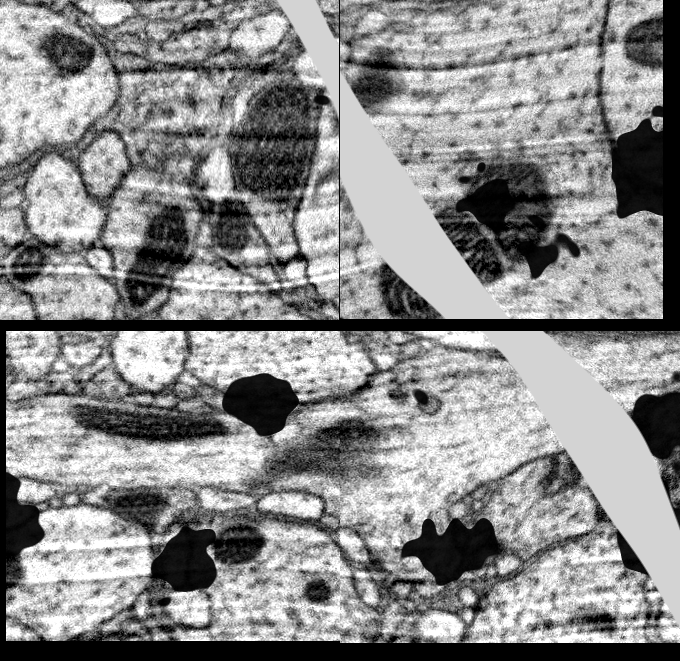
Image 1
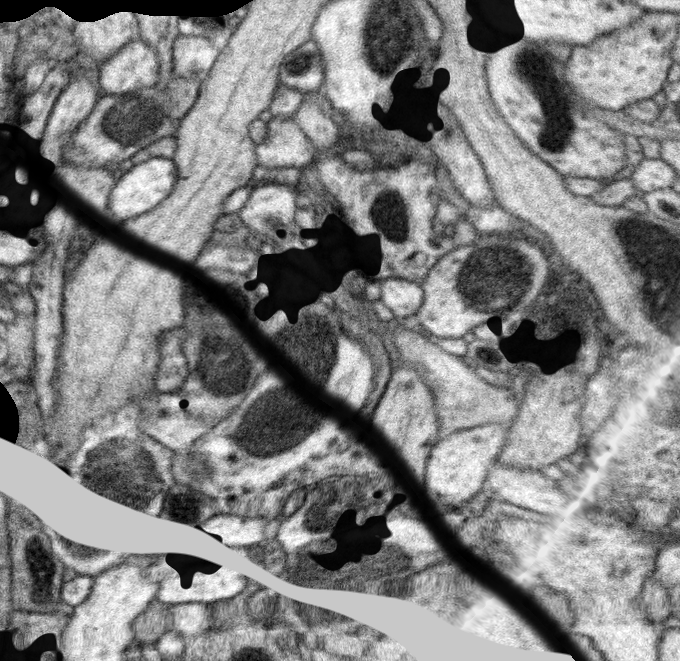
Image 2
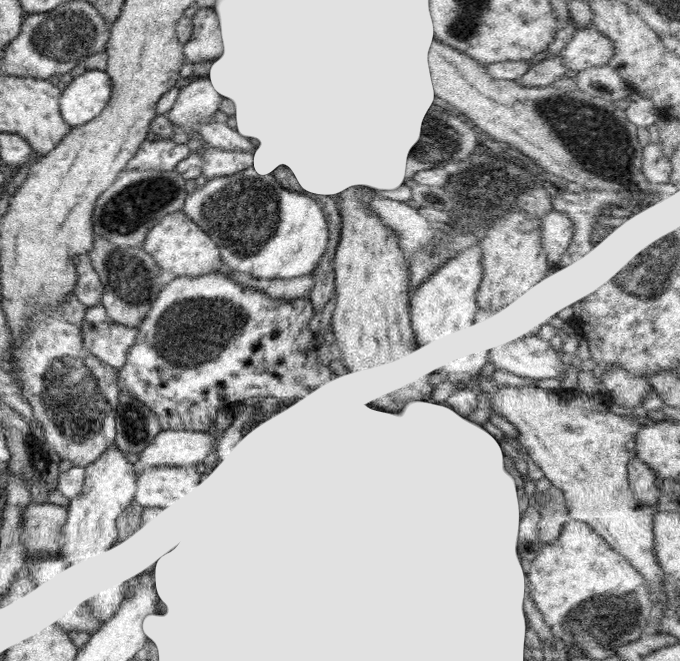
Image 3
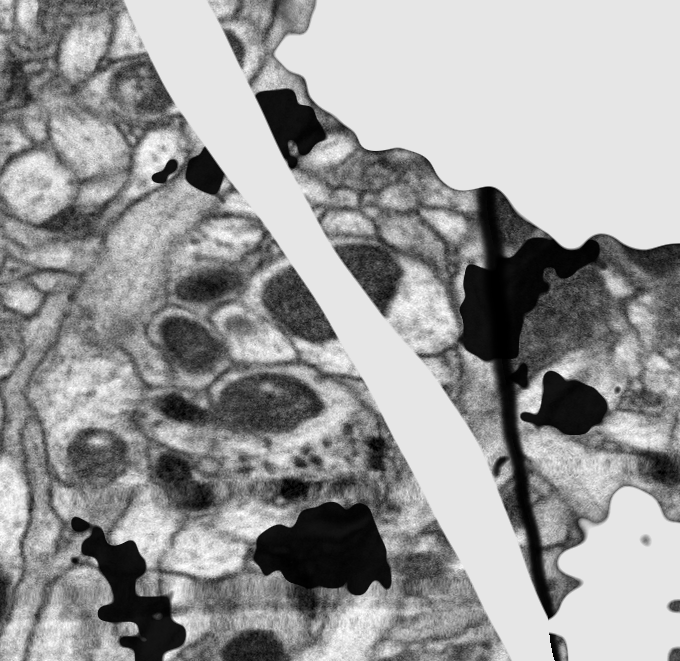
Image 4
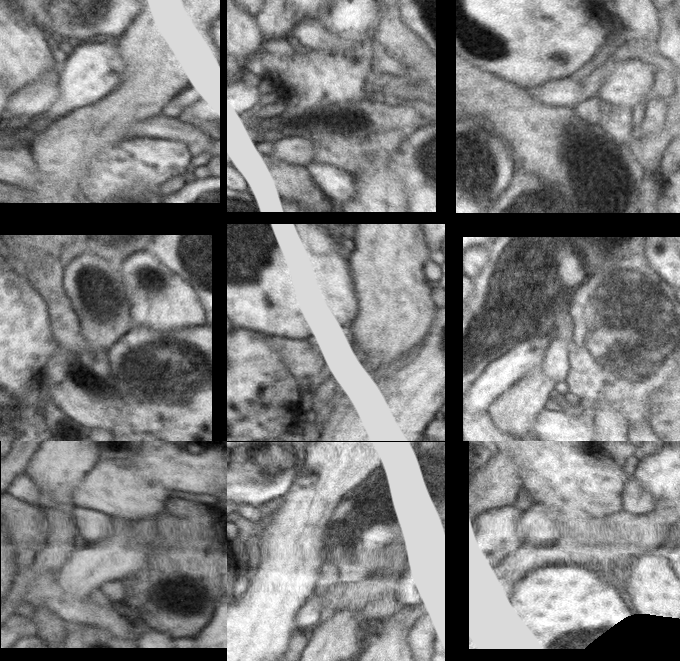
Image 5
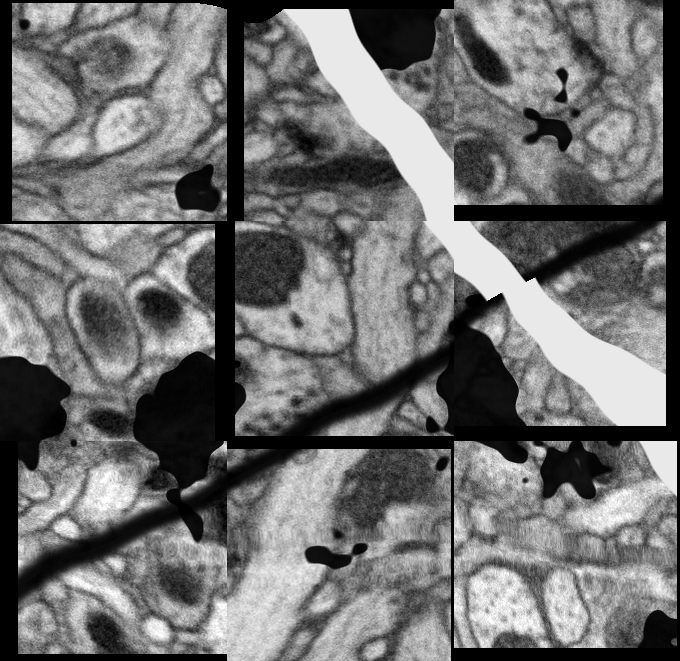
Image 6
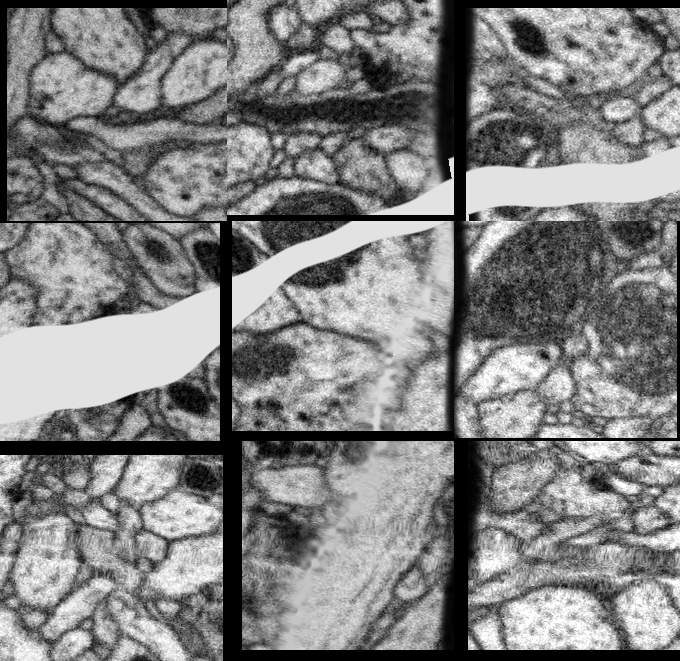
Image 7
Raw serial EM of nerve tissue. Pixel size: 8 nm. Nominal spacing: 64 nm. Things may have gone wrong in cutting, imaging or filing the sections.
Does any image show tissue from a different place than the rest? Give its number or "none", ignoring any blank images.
1

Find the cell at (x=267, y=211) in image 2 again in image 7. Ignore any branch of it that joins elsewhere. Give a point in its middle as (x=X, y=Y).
(x=321, y=77)

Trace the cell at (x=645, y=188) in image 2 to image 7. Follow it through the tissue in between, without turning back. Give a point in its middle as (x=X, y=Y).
(x=671, y=114)

